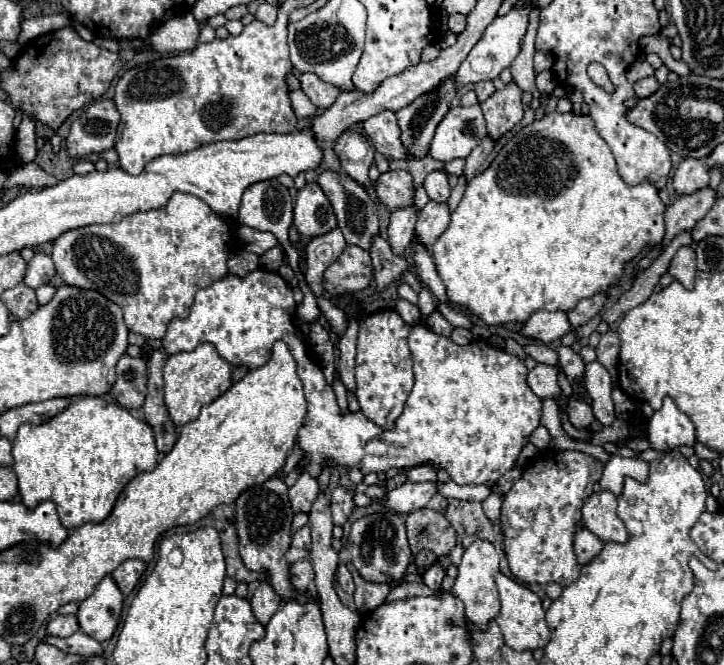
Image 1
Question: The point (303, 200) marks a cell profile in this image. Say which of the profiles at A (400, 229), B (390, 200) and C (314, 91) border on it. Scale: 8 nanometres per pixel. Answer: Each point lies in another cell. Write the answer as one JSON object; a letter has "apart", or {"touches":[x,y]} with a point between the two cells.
{"A":"apart","B":"apart","C":"apart"}

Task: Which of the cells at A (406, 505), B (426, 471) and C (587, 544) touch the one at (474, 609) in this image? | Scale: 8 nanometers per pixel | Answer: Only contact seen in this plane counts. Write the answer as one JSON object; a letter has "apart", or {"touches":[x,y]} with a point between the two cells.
{"A":"apart","B":"apart","C":"apart"}

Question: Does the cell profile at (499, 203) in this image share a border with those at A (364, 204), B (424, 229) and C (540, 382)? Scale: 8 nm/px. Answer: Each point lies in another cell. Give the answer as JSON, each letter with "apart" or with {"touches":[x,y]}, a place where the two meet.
{"A":"apart","B":{"touches":[443,232]},"C":"apart"}

